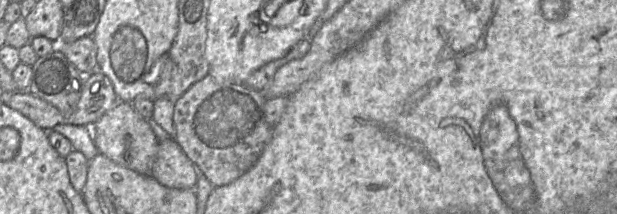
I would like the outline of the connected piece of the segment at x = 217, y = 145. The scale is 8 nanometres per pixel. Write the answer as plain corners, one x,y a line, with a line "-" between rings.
210,74
174,100
175,140
216,187
229,184
259,159
272,137
264,105
267,97
241,82
218,82

